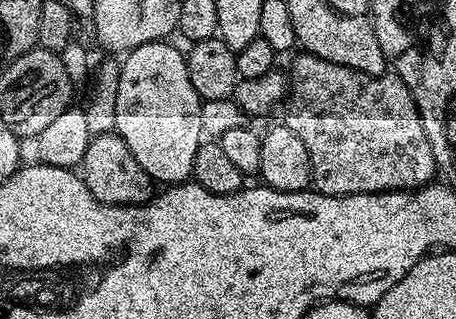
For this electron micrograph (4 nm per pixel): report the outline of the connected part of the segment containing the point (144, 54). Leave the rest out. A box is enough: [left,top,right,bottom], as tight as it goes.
[115,39,202,186]

